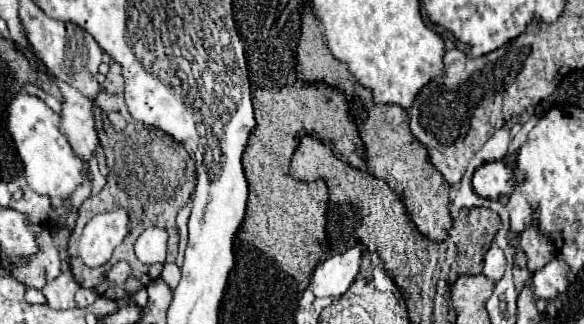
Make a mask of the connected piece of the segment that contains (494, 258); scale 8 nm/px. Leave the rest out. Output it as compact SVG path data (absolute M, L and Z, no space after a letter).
M491 246L491 250L485 254L485 266L483 266L483 274L491 280L501 280L503 274L505 274L505 266L507 266L507 260L505 260L505 254L499 246Z

